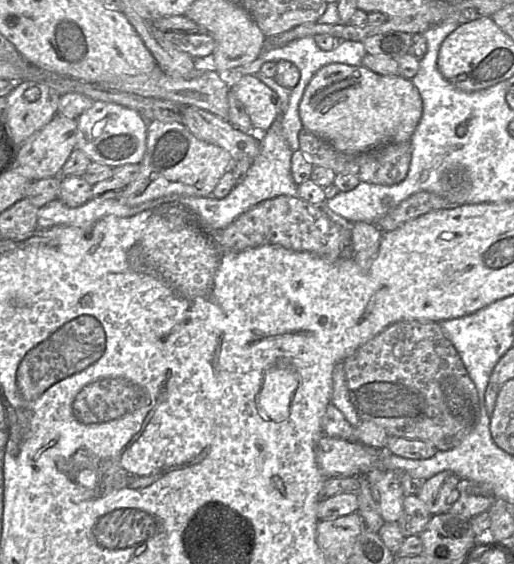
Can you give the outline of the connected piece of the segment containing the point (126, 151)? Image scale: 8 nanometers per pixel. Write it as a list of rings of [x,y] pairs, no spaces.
[[[95,101],[77,119],[76,149],[83,151],[91,160],[112,168],[125,164],[140,164],[146,151],[148,122],[136,111],[115,103]]]

